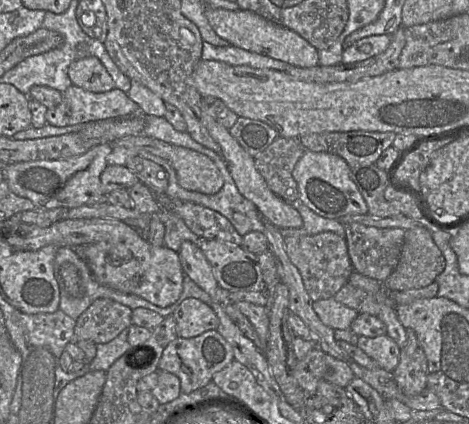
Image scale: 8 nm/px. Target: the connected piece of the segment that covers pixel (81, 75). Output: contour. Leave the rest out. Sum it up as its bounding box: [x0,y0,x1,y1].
[68,56,115,93]

